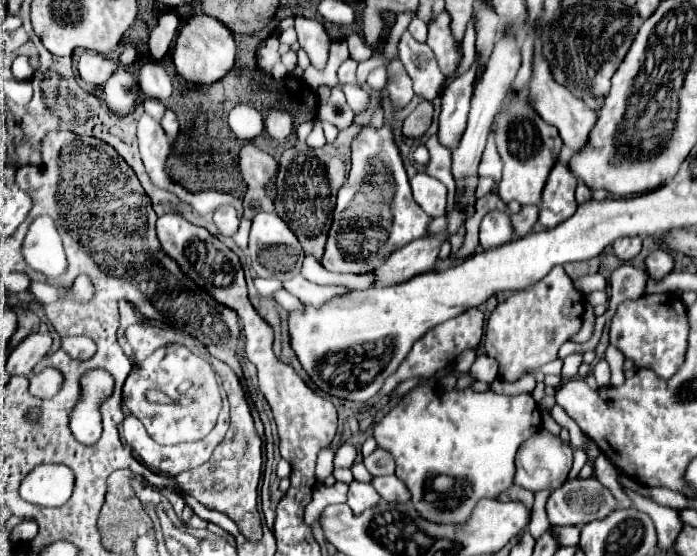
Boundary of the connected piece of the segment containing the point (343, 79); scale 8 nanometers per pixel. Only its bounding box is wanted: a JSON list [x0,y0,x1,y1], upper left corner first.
[337,58,372,92]

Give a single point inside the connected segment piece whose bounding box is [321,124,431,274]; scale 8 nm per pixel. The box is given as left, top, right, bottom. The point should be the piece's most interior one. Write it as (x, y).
(375, 214)

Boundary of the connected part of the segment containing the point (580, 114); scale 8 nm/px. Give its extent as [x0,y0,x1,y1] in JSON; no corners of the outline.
[529,56,597,150]

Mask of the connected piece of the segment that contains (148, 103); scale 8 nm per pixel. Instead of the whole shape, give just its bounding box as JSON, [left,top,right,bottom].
[143,98,165,120]

